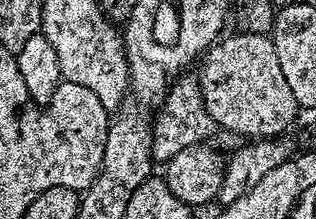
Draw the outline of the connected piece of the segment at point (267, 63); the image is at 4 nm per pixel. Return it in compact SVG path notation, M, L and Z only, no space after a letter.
M244 31L239 34L225 34L203 52L204 64L200 67L198 82L206 109L217 128L225 127L236 135L246 135L242 137L283 136L287 132L284 130L295 121L298 108L294 101L294 93L290 93L290 85L286 85L286 77L282 77L282 65L278 65L278 53L274 53L274 45L267 34L254 31Z

